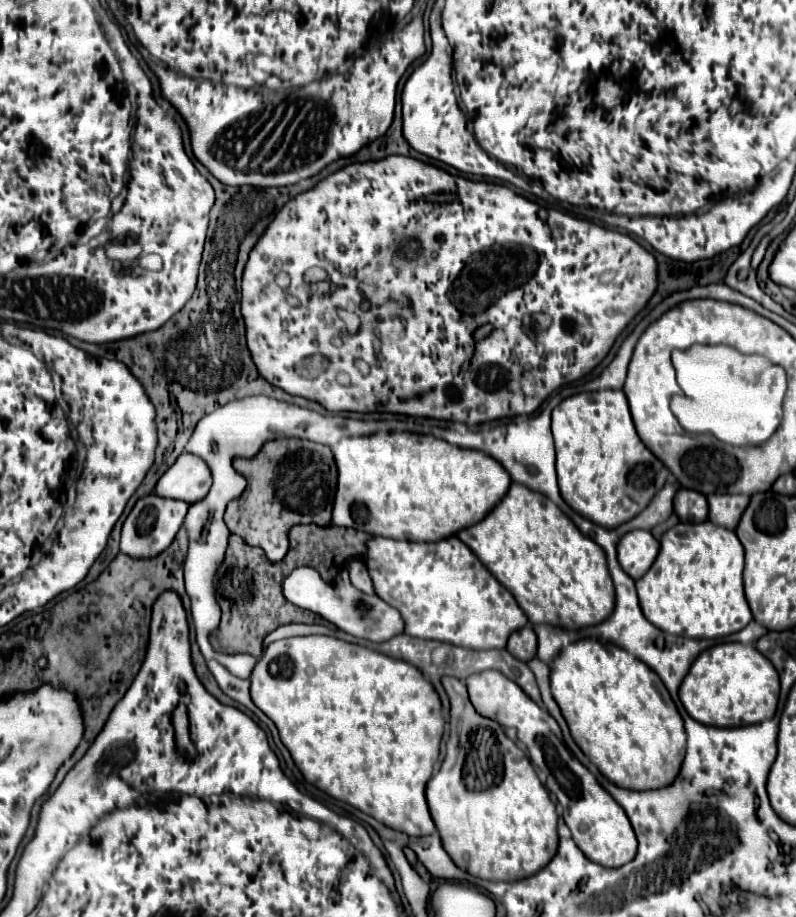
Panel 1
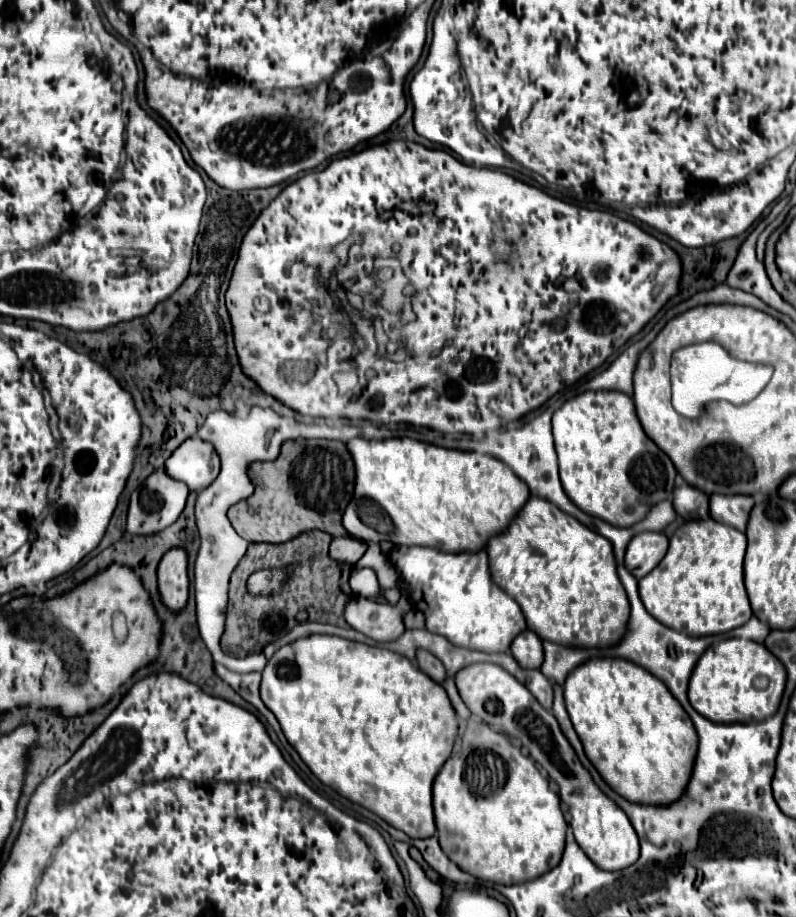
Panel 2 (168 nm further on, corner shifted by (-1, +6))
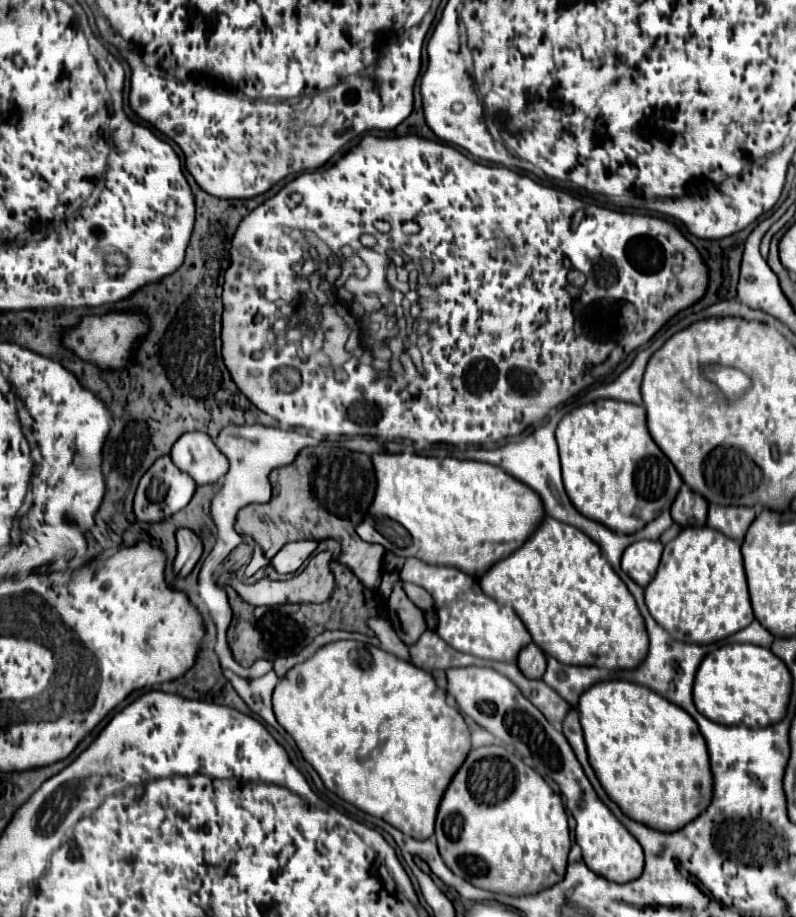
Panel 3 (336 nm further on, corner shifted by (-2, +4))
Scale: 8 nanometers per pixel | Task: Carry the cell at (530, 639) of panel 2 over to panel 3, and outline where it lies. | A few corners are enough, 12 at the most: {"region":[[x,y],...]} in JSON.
{"region":[[528,644],[518,656],[526,678],[540,680],[546,672],[546,654]]}

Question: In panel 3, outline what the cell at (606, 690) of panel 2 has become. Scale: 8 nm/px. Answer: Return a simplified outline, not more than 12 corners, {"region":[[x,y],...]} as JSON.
{"region":[[646,686],[578,712],[610,800],[674,832],[714,790],[698,724]]}

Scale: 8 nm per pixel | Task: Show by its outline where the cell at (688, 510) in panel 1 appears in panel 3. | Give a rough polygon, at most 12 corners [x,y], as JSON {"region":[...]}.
{"region":[[686,484],[672,504],[672,520],[704,526],[708,502]]}

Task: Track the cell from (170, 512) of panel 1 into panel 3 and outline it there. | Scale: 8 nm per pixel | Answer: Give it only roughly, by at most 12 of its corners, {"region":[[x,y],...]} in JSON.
{"region":[[166,454],[142,476],[136,518],[158,522],[190,502],[196,482]]}

